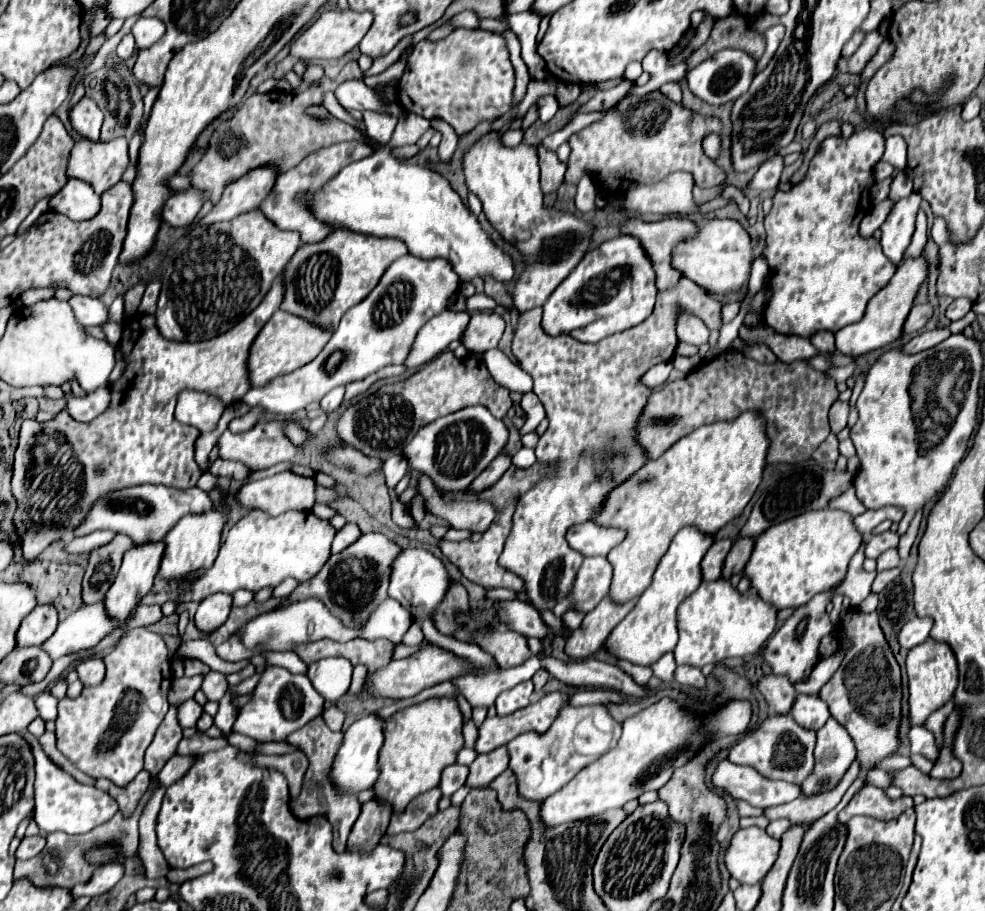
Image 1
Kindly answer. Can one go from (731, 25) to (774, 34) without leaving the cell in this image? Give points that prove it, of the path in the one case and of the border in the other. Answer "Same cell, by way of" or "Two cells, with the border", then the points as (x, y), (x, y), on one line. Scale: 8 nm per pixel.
Two cells, with the border (757, 61), (760, 61), (760, 58), (762, 58), (764, 52), (766, 51), (766, 39), (764, 38), (764, 35)

